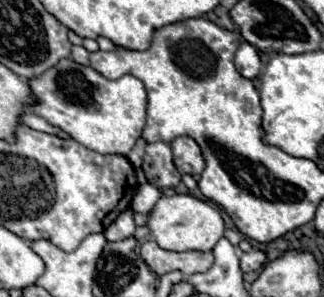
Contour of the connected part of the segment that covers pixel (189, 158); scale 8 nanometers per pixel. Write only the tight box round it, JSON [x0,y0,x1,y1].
[169,136,205,176]

